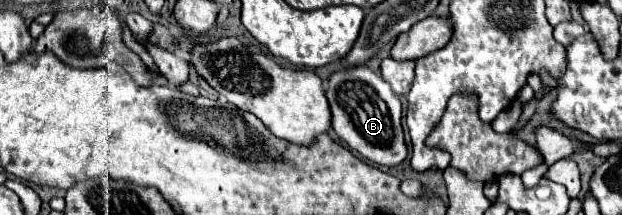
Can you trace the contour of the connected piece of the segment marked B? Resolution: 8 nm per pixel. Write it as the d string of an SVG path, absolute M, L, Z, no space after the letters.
M364 65L336 71L328 79L326 99L332 113L332 129L350 149L358 151L368 161L386 167L398 165L406 159L408 151L400 125L400 99L378 73Z

